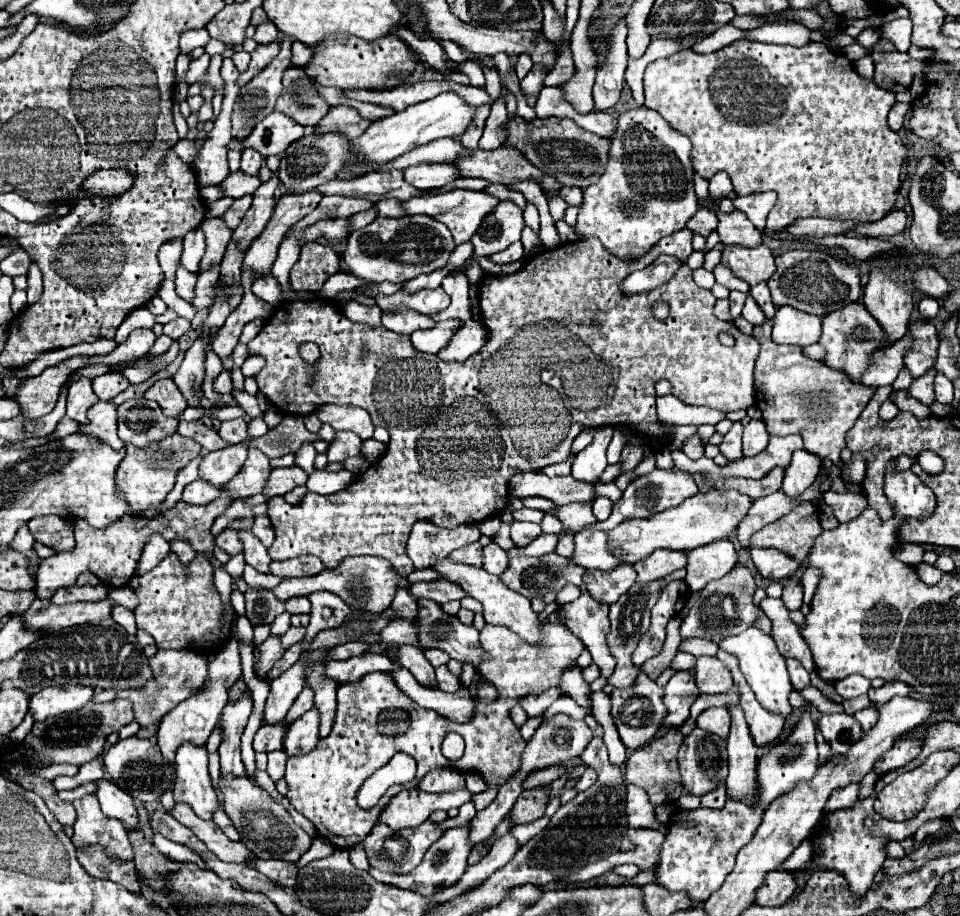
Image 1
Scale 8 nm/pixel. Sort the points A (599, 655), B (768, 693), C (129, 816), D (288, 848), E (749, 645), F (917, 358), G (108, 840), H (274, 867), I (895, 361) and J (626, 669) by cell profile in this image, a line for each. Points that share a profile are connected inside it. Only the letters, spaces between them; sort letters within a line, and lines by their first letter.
A
B E
C
D
F
G
H
I
J

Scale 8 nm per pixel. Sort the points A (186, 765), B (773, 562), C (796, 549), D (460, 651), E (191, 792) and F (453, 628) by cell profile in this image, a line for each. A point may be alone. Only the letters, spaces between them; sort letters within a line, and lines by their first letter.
A E
B
C
D F

